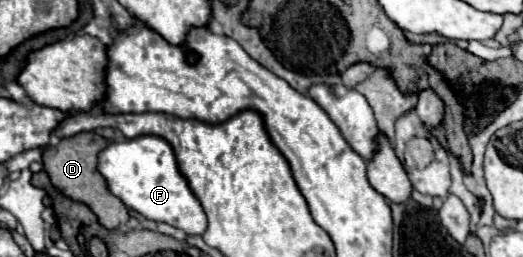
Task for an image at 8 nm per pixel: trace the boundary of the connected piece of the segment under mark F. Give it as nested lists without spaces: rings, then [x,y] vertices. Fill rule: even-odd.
[[[146,135],[132,141],[110,143],[98,155],[98,171],[106,177],[112,195],[120,197],[128,209],[138,211],[146,219],[170,223],[188,235],[204,235],[208,229],[206,213],[178,171],[174,151],[164,139]]]

